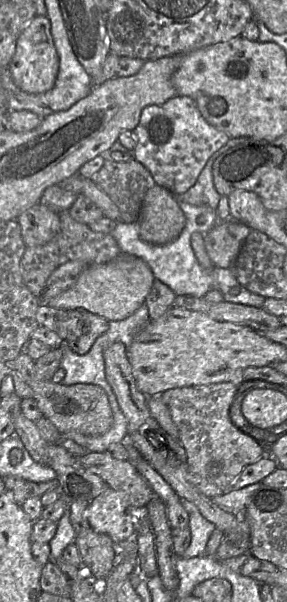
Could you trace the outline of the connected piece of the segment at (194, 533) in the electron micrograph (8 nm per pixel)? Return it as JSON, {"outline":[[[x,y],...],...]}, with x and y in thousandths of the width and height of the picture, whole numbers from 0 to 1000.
{"outline":[[[645,827],[627,829],[634,841],[659,855],[655,874],[666,882],[666,900],[631,925],[672,927],[704,924],[714,920],[728,894],[753,875],[739,867],[711,860],[693,846],[666,832]]]}

